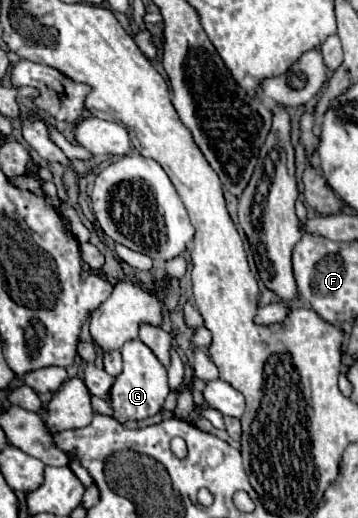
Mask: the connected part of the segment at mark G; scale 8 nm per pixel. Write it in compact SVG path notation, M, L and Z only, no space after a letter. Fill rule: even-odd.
M128 341L122 349L122 361L124 361L124 371L122 375L116 377L114 387L110 391L110 403L114 409L114 417L124 423L124 421L138 421L138 419L146 419L152 417L156 413L160 413L162 403L166 399L166 395L170 393L168 389L168 381L166 381L166 367L154 357L154 353L140 341Z

